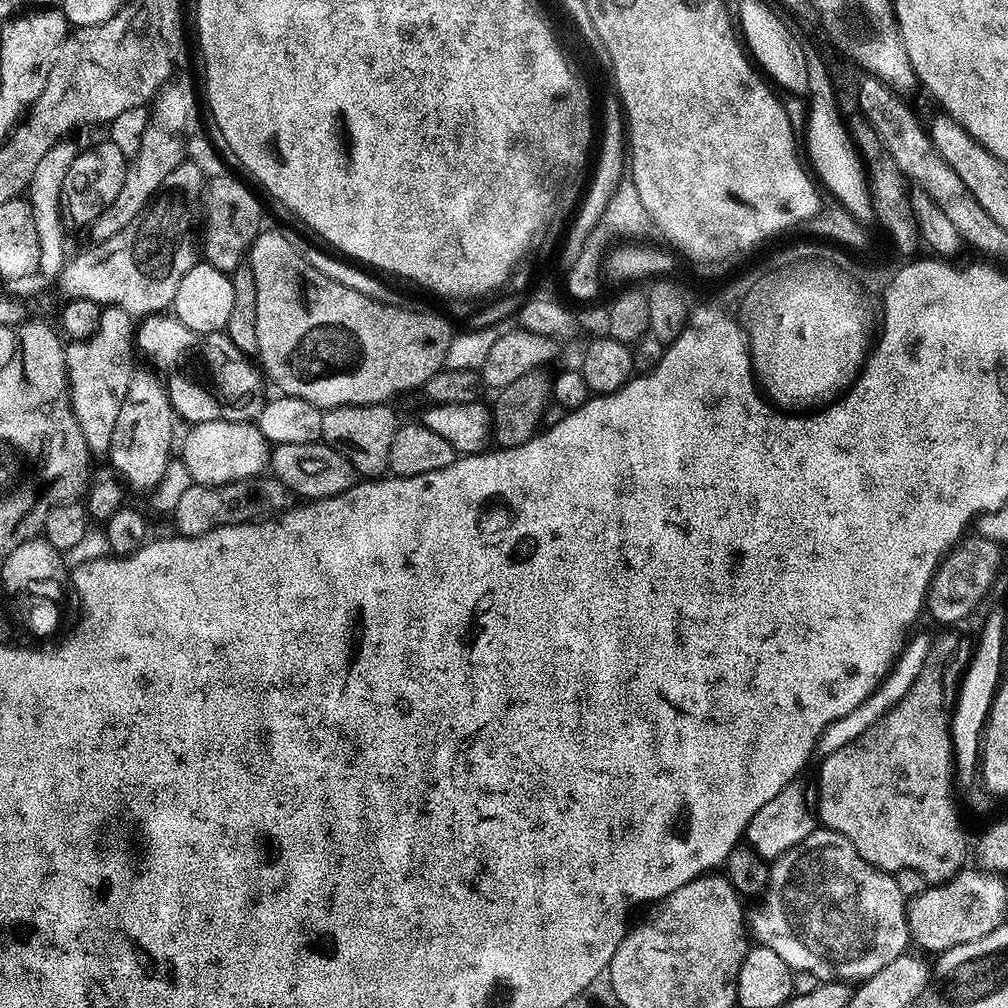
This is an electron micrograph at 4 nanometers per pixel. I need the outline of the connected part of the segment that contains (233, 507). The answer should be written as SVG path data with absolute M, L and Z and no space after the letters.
M261 474L249 480L230 482L222 486L206 486L193 482L178 498L171 519L176 519L175 531L181 536L201 536L219 528L235 524L263 524L289 511L290 493L286 485L275 475Z

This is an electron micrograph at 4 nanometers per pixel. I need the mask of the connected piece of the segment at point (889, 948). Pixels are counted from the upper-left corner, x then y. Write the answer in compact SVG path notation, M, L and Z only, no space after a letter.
M817 827L798 846L794 846L790 851L782 853L779 859L771 861L766 891L767 898L766 908L768 913L765 916L756 916L753 920L751 917L751 935L753 932L760 939L757 941L763 947L774 950L774 954L778 954L778 958L782 958L782 962L786 962L786 966L790 966L793 972L809 971L811 974L816 975L821 982L852 982L848 980L863 982L874 974L878 974L878 970L890 966L890 962L894 962L898 957L905 955L909 951L908 906L902 890L898 890L898 882L895 875L891 872L884 872L880 868L875 868L873 864L866 862L866 858L862 858L862 854L858 854L854 844L851 844L842 834L831 832L826 827Z

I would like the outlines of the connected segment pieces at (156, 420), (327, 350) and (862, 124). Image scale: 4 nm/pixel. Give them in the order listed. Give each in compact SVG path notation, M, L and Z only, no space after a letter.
M129 383L128 398L124 405L118 410L118 422L114 422L114 434L112 435L112 444L108 447L107 455L112 456L112 464L116 467L116 472L132 488L144 492L159 488L160 483L164 481L169 460L174 456L174 444L172 448L172 420L174 413L172 403L168 401L168 394L163 383L156 384L136 384Z
M261 231L260 237L252 243L246 264L252 269L254 286L258 294L256 325L258 326L258 359L261 364L259 367L265 377L268 375L281 388L279 391L283 395L297 396L321 410L347 404L386 404L395 401L395 396L400 396L403 392L412 392L415 388L423 389L431 376L442 371L454 335L454 328L448 325L446 317L439 316L436 312L419 312L416 308L399 308L396 304L383 304L380 300L371 300L366 293L359 292L358 289L351 288L350 285L343 284L342 281L335 280L324 272L319 272L282 233L268 231Z
M862 115L853 116L853 120L847 121L846 127L866 169L868 193L872 196L872 214L875 223L878 222L884 227L885 234L892 239L893 246L904 255L904 258L911 257L915 253L912 251L915 250L916 244L918 245L918 233L914 222L914 210L910 210L909 185L898 170L898 162L890 158L890 150L882 146L882 138L874 134L874 126L870 126L868 119Z

